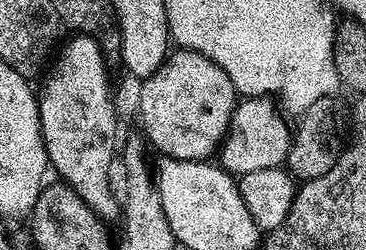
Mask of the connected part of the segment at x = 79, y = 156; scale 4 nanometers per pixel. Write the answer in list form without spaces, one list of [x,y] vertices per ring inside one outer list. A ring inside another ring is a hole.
[[[85,34],[71,35],[71,40],[67,42],[62,48],[62,53],[58,56],[58,61],[49,65],[48,71],[50,73],[46,76],[46,81],[42,84],[42,92],[37,93],[38,97],[38,109],[40,110],[40,126],[42,127],[42,137],[44,138],[44,146],[46,147],[46,159],[49,167],[54,168],[59,172],[61,179],[70,187],[76,190],[76,194],[80,194],[80,198],[84,198],[86,205],[93,210],[96,215],[101,216],[103,221],[111,222],[110,220],[119,219],[120,216],[120,200],[114,197],[114,188],[110,185],[110,163],[115,163],[116,160],[116,144],[114,148],[114,139],[118,136],[118,116],[114,113],[114,100],[110,97],[110,72],[106,69],[106,60],[108,60],[107,53],[102,51],[102,47],[99,46],[98,41],[92,36]]]

